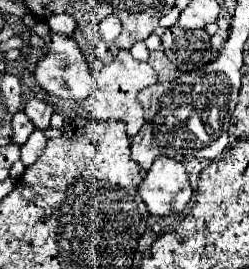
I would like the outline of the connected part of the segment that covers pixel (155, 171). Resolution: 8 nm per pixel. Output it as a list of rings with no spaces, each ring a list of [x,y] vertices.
[[[158,157],[140,183],[138,193],[150,215],[172,215],[184,211],[192,197],[192,187],[182,163]]]

